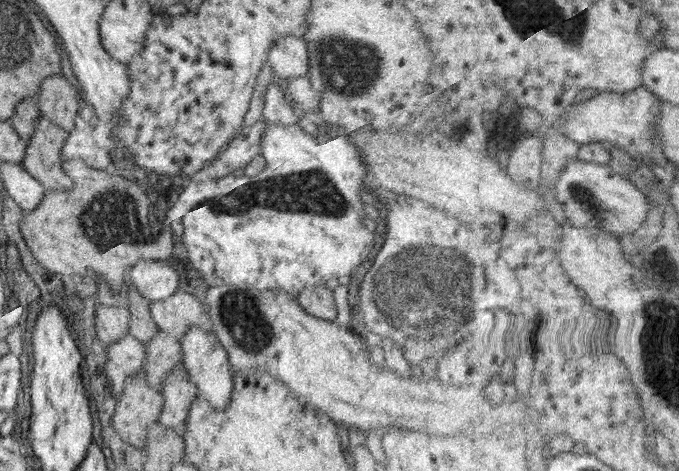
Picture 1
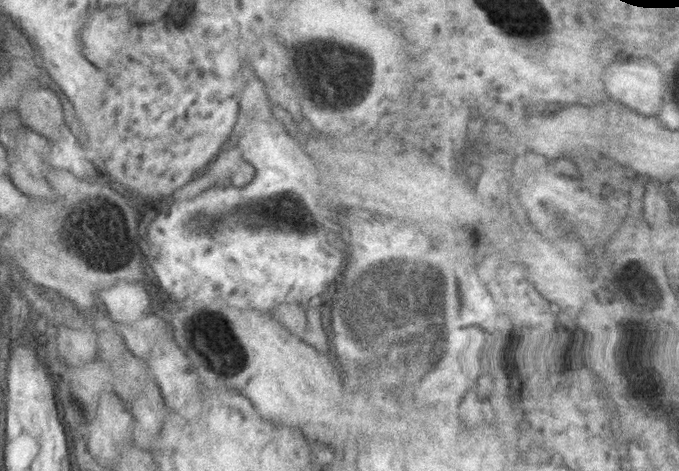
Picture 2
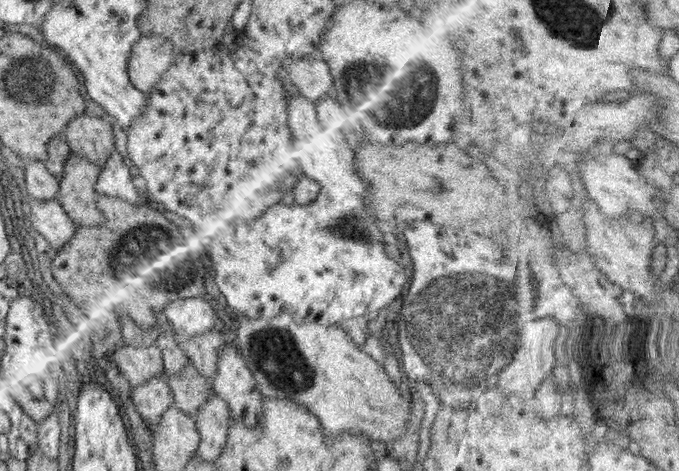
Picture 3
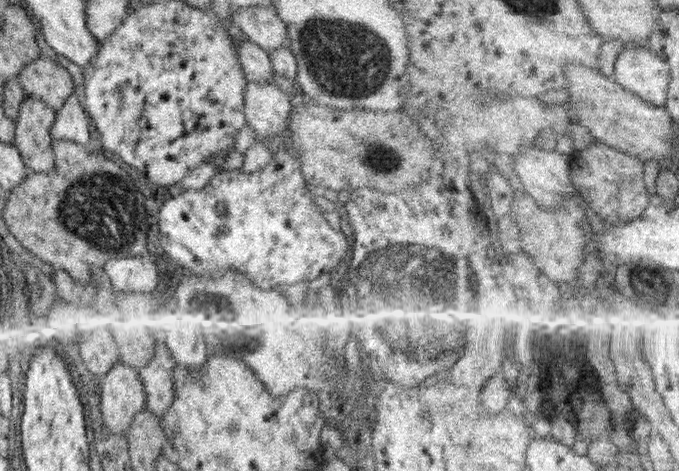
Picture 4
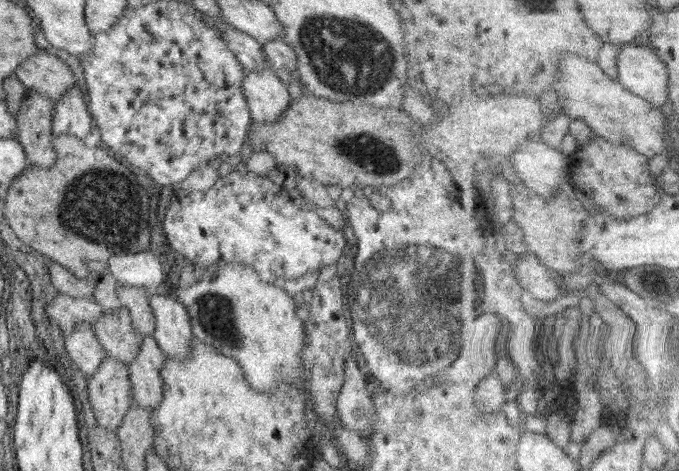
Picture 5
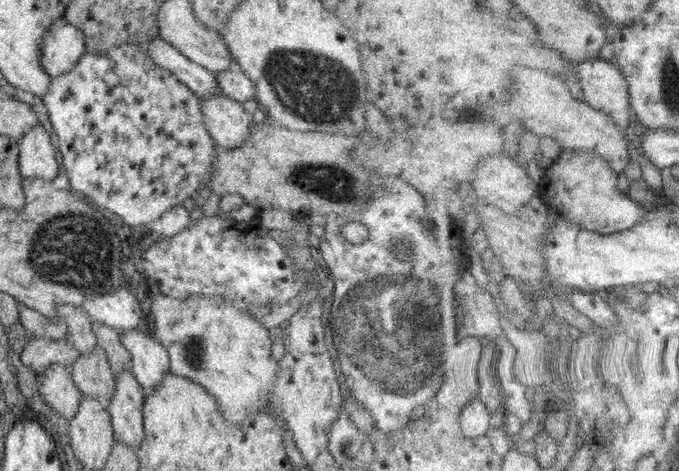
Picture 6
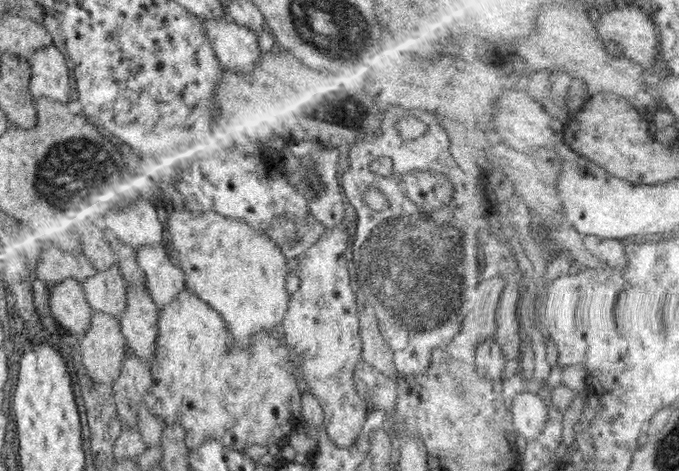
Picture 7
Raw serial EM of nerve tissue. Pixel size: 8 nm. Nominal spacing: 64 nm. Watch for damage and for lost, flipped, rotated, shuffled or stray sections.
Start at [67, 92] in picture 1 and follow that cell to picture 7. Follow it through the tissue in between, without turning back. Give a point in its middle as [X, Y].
[20, 36]

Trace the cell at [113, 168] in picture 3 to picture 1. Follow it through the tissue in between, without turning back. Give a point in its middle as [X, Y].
[80, 145]

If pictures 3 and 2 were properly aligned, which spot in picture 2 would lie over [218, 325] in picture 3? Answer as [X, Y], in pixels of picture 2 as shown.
[150, 305]

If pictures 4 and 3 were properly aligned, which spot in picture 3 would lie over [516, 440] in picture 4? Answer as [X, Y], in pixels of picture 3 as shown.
[572, 441]

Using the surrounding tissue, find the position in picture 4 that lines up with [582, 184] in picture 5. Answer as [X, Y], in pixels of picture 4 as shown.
[576, 184]

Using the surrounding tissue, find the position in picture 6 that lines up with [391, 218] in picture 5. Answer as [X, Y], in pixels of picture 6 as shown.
[368, 248]

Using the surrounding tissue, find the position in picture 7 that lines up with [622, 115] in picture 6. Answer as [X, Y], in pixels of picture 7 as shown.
[656, 66]

